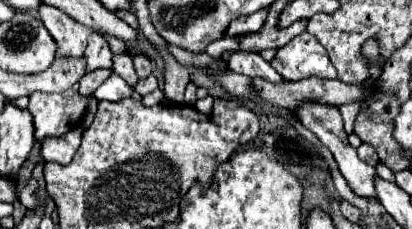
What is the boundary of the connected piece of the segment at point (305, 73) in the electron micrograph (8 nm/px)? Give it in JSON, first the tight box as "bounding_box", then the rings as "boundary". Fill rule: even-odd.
{"bounding_box":[272,31,336,81],"boundary":[[[308,31],[300,33],[288,45],[278,49],[276,57],[272,59],[272,67],[290,81],[300,81],[306,77],[336,77],[336,69],[330,63],[326,49]]]}

